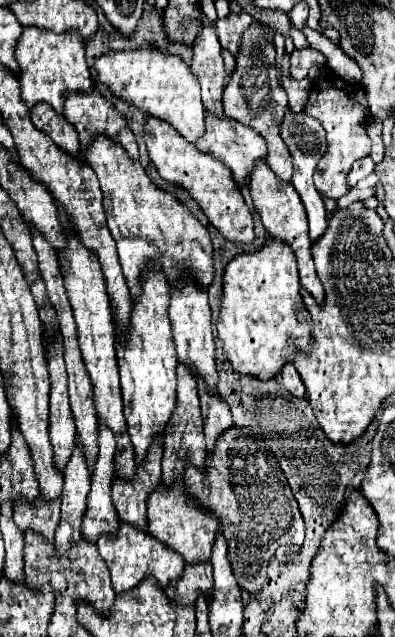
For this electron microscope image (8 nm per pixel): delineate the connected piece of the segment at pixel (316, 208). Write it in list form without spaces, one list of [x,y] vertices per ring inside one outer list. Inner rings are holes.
[[[285,113],[285,119],[283,119],[283,127],[281,127],[281,137],[283,141],[287,143],[289,151],[291,151],[291,157],[293,157],[293,165],[295,165],[295,173],[293,173],[293,187],[295,191],[299,193],[305,209],[307,209],[307,217],[309,217],[309,235],[311,235],[311,241],[315,243],[317,239],[321,239],[321,235],[325,233],[327,229],[327,211],[325,211],[325,203],[321,199],[321,195],[315,191],[315,185],[313,185],[313,173],[315,173],[315,167],[321,159],[321,155],[325,153],[325,135],[323,135],[323,127],[319,127],[319,121],[311,119],[309,115],[303,115],[303,113]]]

